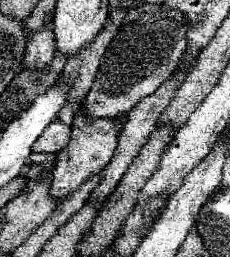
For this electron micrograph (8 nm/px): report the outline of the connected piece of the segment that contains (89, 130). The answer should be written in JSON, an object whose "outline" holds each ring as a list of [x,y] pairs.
{"outline":[[[80,111],[74,113],[74,125],[72,125],[72,139],[70,143],[58,153],[58,163],[56,169],[52,171],[52,187],[50,187],[50,197],[62,201],[68,199],[70,193],[78,191],[78,187],[90,179],[90,175],[96,175],[102,171],[108,161],[114,155],[116,141],[118,141],[120,127],[114,125],[114,119],[98,119],[98,121],[86,121]]]}

